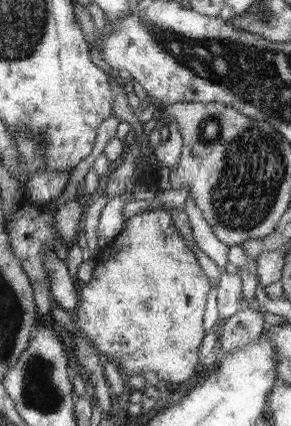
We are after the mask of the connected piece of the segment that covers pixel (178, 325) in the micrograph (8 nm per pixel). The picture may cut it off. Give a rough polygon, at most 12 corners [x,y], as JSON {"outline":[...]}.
{"outline":[[165,208],[124,222],[77,324],[123,375],[195,374],[211,281]]}

